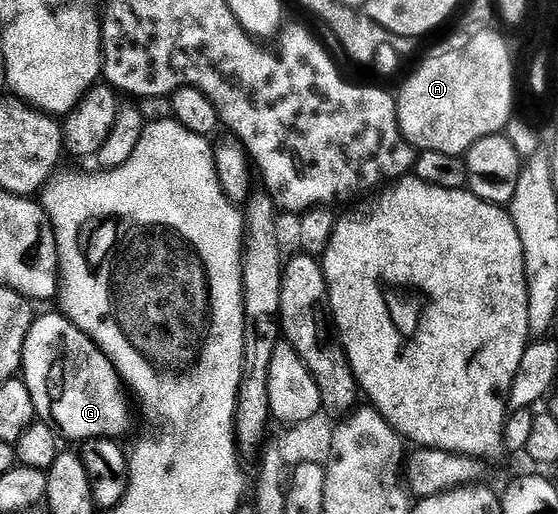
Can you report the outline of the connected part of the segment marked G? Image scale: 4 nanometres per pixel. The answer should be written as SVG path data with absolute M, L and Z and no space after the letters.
M57 310L50 316L38 315L25 339L21 367L25 385L31 394L33 411L42 421L52 425L64 439L66 436L69 440L84 442L122 438L121 436L128 434L129 427L133 424L133 412L129 409L130 393L123 390L123 381L108 356L100 350L94 351L94 348L92 338L74 326L68 316Z

